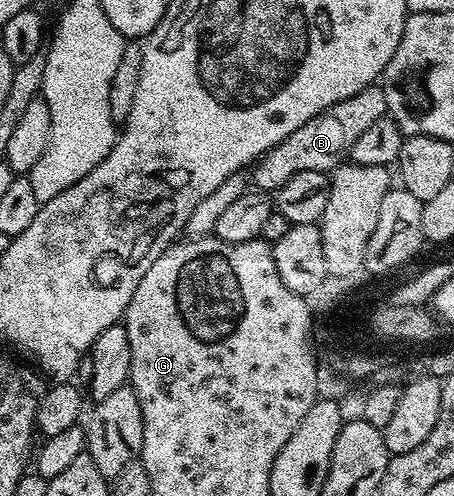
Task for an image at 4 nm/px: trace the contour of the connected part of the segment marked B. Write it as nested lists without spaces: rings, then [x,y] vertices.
[[[372,84],[364,91],[328,107],[318,113],[304,127],[296,127],[288,139],[284,139],[276,147],[272,147],[263,157],[253,164],[252,185],[258,191],[277,191],[296,171],[320,171],[330,173],[349,158],[352,143],[360,139],[363,131],[368,131],[376,119],[387,116],[384,91],[377,84]]]

